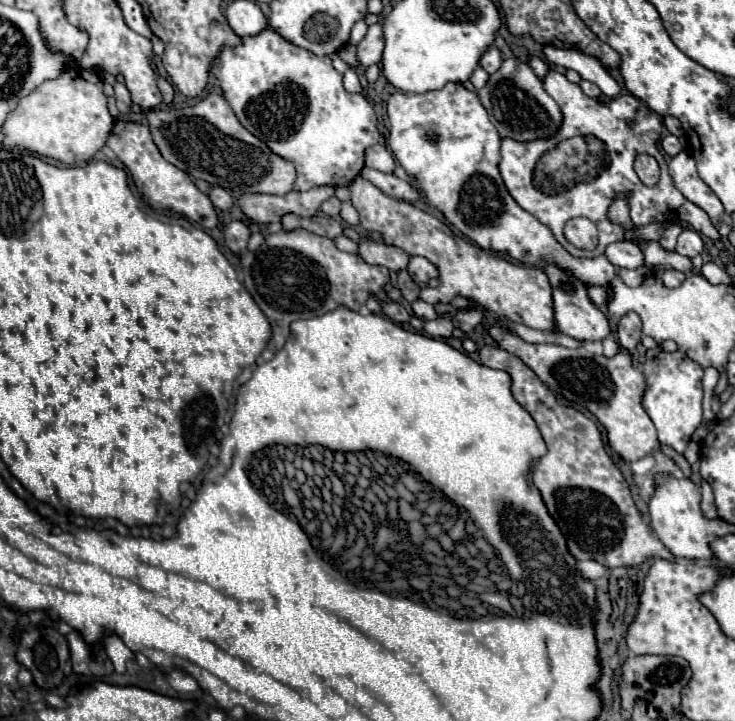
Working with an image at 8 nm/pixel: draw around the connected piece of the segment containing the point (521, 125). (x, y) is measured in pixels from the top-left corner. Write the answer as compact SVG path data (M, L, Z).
M507 58L503 60L499 72L501 74L491 74L485 88L477 92L497 132L519 142L553 136L561 126L561 110L557 102L543 90L543 82L535 76L531 66L517 58Z

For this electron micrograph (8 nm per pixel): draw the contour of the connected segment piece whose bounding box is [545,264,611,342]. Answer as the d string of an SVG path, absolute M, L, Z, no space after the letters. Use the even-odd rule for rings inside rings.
M553 264L545 268L545 274L551 280L553 304L555 304L555 324L557 324L555 330L557 332L563 332L563 334L573 336L583 342L599 342L611 334L607 316L591 302L591 298L587 296L587 286L583 282L579 282L575 276L571 276L569 272L565 272Z

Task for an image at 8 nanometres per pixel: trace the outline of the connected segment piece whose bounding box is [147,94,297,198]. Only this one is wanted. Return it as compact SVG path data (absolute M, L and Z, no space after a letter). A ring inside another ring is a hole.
M209 94L197 104L179 110L151 110L147 114L151 138L167 162L201 178L211 186L221 186L235 198L241 194L287 194L297 172L291 162L273 154L265 142L245 130L221 94Z

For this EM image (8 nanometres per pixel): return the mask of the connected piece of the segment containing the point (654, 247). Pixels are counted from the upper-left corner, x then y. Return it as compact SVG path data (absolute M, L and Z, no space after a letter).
M651 242L643 248L643 254L645 254L645 266L649 270L655 270L655 272L661 272L661 270L679 270L679 272L685 272L689 274L693 270L693 264L689 258L677 254L677 252L665 252L659 242Z

